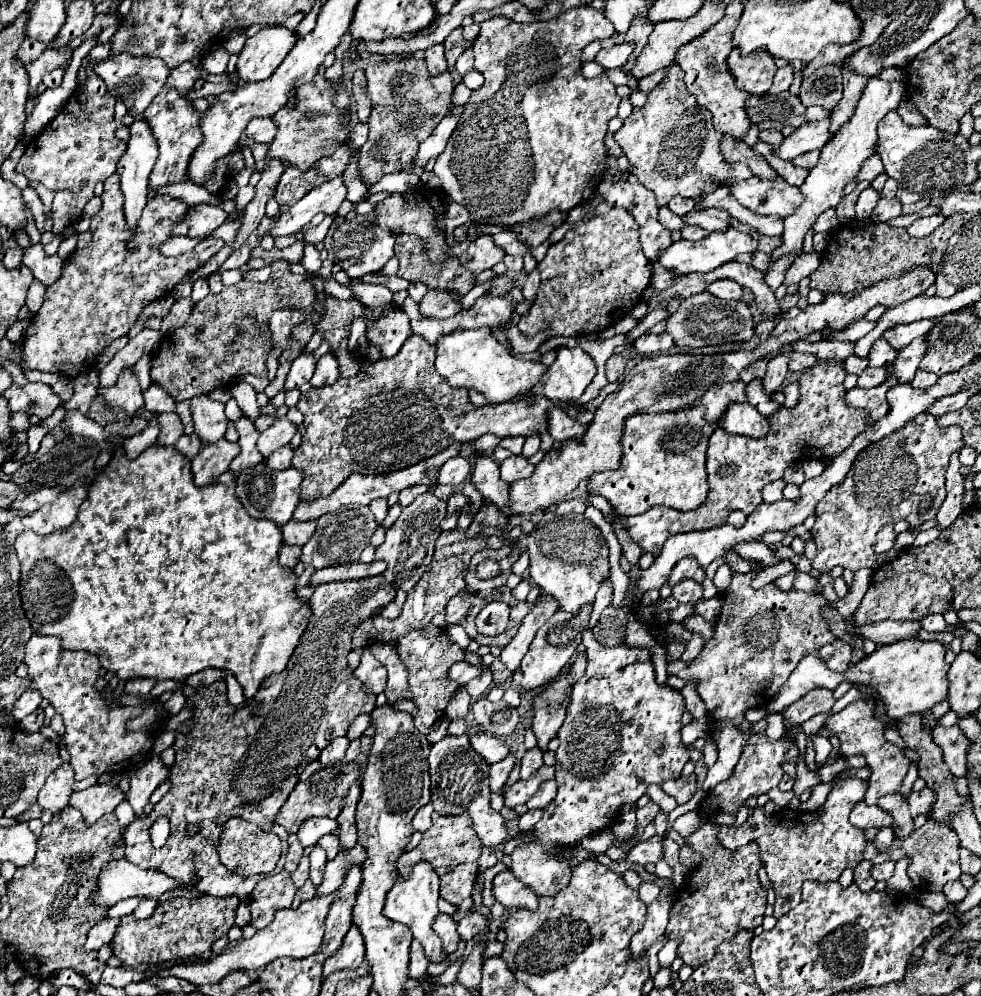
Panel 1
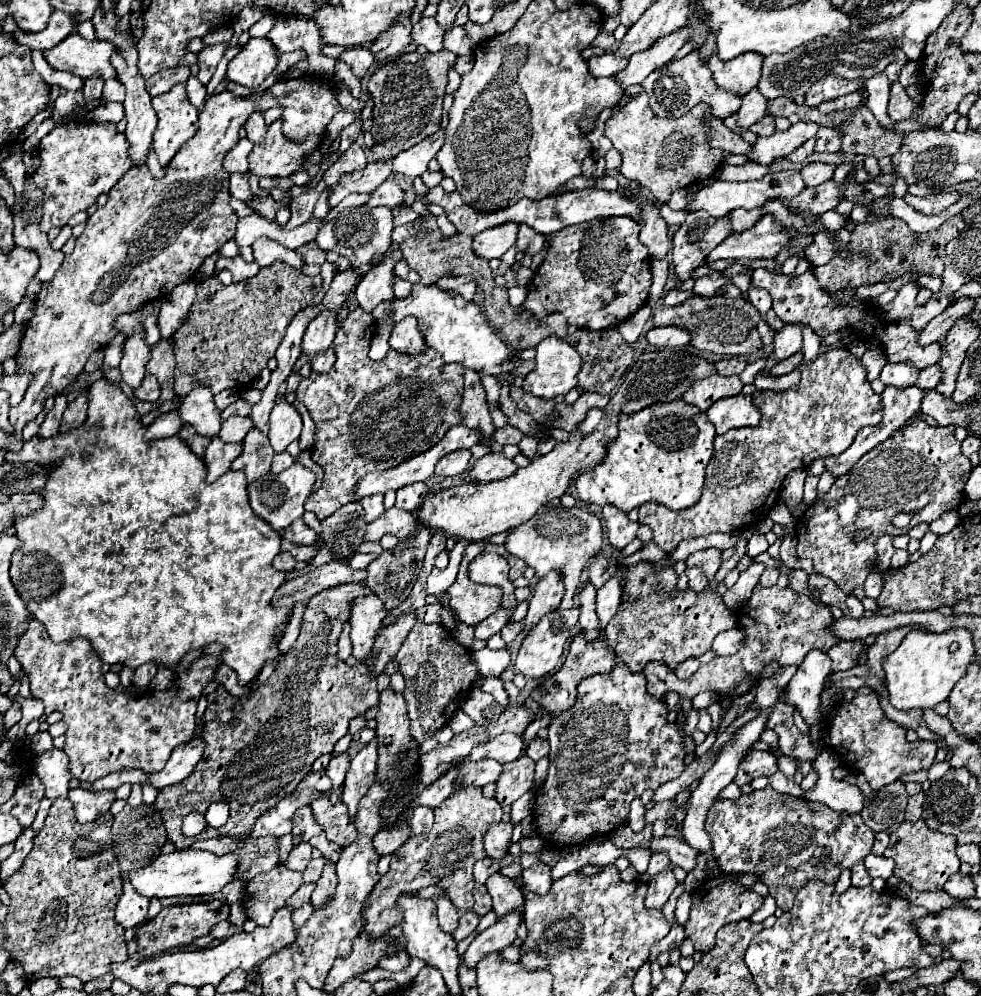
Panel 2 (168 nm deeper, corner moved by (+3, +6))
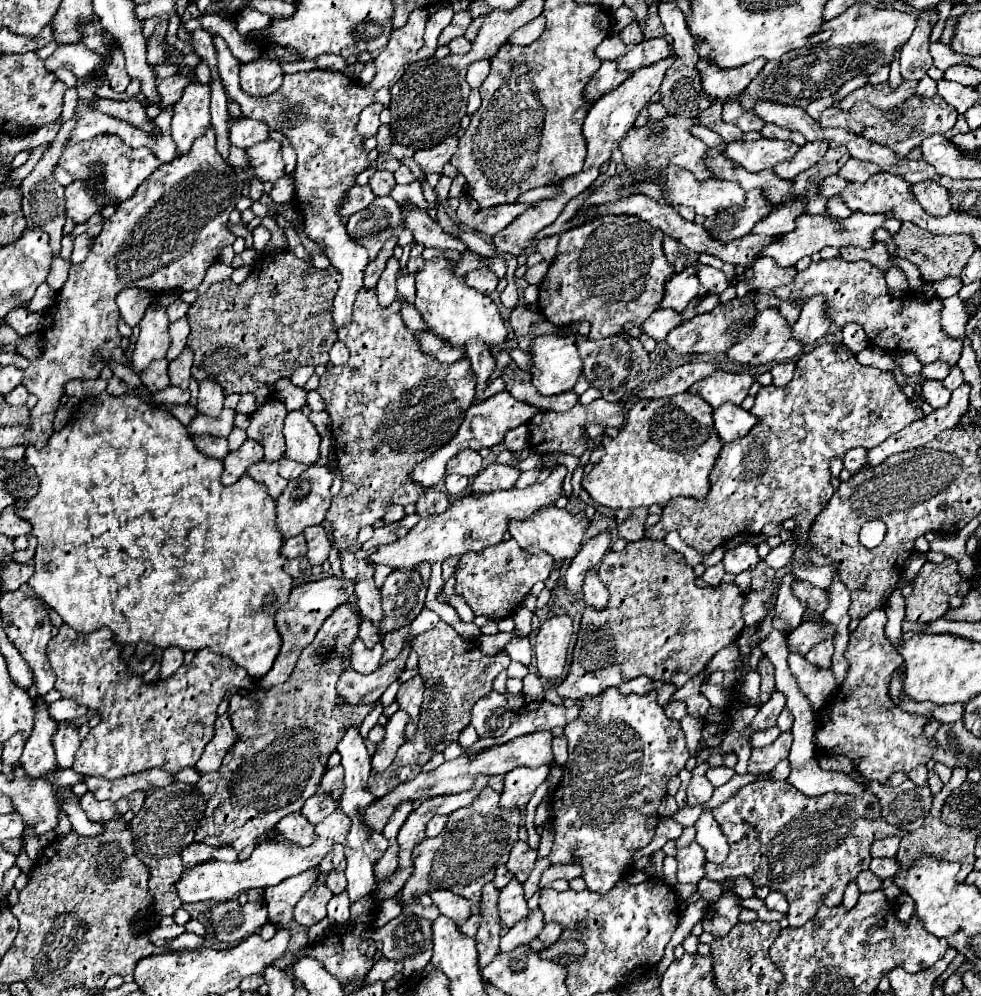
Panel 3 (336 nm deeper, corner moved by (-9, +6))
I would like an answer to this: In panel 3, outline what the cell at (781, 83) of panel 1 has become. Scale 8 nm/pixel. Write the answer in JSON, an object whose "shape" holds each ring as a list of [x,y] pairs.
{"shape":[[[744,111],[744,115],[742,115],[742,117],[738,117],[736,127],[738,127],[738,129],[742,129],[742,131],[760,131],[760,129],[764,127],[764,121],[762,121],[762,119],[758,119],[758,117],[754,117],[754,113]]]}

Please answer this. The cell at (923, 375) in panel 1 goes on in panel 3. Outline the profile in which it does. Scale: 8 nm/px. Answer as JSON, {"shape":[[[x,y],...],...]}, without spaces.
{"shape":[[[952,367],[950,375],[948,375],[942,383],[944,383],[944,387],[946,387],[948,391],[954,391],[954,389],[958,389],[958,387],[964,383],[964,375],[960,373],[960,369],[958,369],[958,367]]]}

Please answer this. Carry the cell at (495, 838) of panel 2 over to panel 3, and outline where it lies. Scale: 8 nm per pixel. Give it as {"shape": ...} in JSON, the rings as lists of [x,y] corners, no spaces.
{"shape":[[[516,841],[506,867],[508,867],[508,871],[514,873],[514,877],[520,883],[524,883],[528,879],[528,875],[532,873],[532,869],[534,869],[534,861],[536,861],[536,851],[528,843]]]}

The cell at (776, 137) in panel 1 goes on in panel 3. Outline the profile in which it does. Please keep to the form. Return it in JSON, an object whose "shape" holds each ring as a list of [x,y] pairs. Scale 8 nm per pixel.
{"shape":[[[766,123],[760,133],[766,139],[788,139],[790,137],[790,131],[788,129],[780,129],[778,125],[772,125],[772,123]]]}

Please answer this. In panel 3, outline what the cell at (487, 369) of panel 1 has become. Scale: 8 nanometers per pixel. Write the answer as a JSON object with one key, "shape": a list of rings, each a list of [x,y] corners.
{"shape":[[[434,257],[416,271],[416,309],[422,313],[432,333],[446,339],[452,347],[464,349],[470,339],[482,339],[492,349],[506,347],[506,327],[498,307],[488,295],[468,287],[464,277],[454,273],[454,265],[452,259]]]}

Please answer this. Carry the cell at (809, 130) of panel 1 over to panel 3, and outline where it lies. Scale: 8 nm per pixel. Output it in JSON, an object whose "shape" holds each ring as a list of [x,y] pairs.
{"shape":[[[758,139],[758,141],[734,141],[726,145],[726,157],[736,161],[750,173],[772,169],[784,159],[792,159],[800,151],[798,145],[778,139]]]}

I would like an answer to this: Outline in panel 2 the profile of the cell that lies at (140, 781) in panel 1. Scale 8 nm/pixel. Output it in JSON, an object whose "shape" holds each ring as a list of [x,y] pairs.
{"shape":[[[192,739],[184,745],[178,745],[172,751],[170,759],[166,761],[164,769],[160,773],[150,773],[146,783],[156,787],[156,789],[164,789],[168,785],[180,783],[182,779],[186,779],[194,771],[196,763],[202,757],[202,751],[204,751],[204,741],[202,739]]]}

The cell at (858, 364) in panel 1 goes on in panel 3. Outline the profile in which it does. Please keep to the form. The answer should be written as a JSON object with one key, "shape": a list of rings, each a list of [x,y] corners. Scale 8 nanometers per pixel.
{"shape":[[[898,351],[898,353],[894,353],[894,359],[896,359],[896,363],[902,367],[902,371],[906,375],[918,375],[920,369],[922,369],[922,363],[918,361],[918,357],[914,353]]]}

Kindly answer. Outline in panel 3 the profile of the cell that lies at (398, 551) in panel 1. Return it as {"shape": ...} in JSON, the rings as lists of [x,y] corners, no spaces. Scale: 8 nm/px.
{"shape":[[[392,571],[382,587],[384,619],[380,623],[380,635],[386,635],[390,631],[396,631],[396,629],[410,625],[418,617],[418,613],[424,609],[424,597],[426,597],[426,589],[424,589],[424,583],[422,583],[422,577],[418,571],[412,571],[412,573]]]}

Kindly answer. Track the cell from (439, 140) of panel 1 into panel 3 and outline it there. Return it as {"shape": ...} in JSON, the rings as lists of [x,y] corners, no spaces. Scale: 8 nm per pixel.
{"shape":[[[452,135],[452,137],[448,137],[446,141],[442,141],[440,145],[432,147],[432,149],[418,151],[414,155],[414,159],[420,163],[424,173],[440,173],[442,167],[452,159],[456,149],[458,149],[458,137]]]}

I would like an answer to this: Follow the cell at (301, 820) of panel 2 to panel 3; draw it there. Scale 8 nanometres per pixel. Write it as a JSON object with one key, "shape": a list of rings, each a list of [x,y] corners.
{"shape":[[[290,813],[284,819],[280,819],[280,823],[276,825],[276,833],[302,847],[310,845],[316,839],[314,825],[308,823],[300,813]]]}

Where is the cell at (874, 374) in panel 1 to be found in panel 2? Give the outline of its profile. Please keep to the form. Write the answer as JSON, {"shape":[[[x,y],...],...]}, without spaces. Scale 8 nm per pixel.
{"shape":[[[886,363],[878,379],[884,385],[892,385],[892,387],[912,387],[916,381],[916,375],[918,375],[918,369],[908,363]]]}

